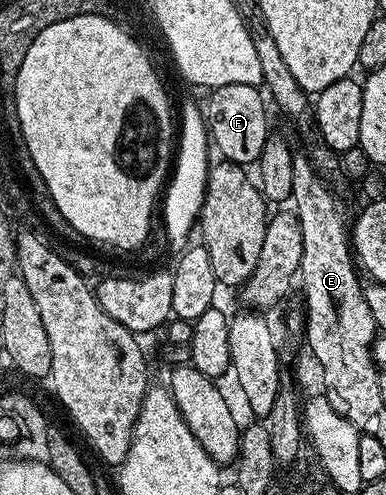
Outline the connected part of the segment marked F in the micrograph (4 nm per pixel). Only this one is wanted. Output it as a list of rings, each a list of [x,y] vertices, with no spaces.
[[[232,83],[231,86],[219,86],[208,95],[207,107],[208,136],[212,144],[217,144],[220,156],[242,167],[252,166],[261,158],[263,143],[271,136],[269,117],[265,114],[266,98],[261,98],[262,90],[247,83]]]

